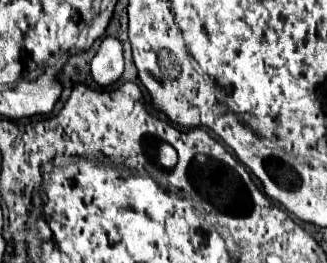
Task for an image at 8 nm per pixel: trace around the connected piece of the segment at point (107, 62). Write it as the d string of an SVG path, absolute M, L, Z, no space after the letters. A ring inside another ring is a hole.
M105 38L91 60L91 76L99 86L111 86L123 74L123 48L115 38Z

